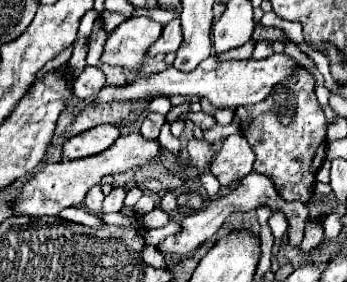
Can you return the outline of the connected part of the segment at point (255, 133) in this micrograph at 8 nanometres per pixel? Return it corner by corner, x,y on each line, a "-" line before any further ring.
299,68
297,80
287,84
287,88
273,88
271,96
263,102
237,108
241,134
249,140
257,156
253,172
269,176
285,200
299,200
303,204
311,202
315,196
315,174
327,154
327,120
317,98
313,98
313,92
313,74
309,74
307,68

